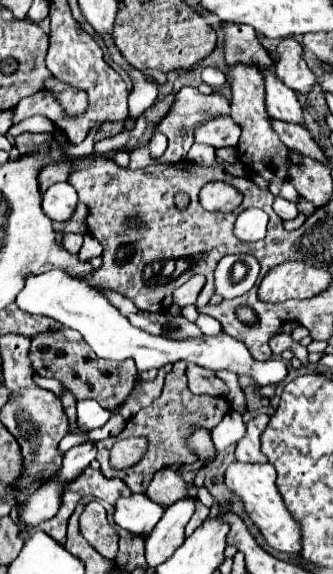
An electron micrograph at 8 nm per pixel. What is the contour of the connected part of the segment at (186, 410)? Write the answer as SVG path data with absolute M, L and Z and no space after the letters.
M183 360L173 364L171 372L167 372L165 376L165 386L161 396L147 408L139 410L135 414L135 418L127 420L125 430L119 434L119 438L129 438L129 436L145 436L149 440L149 450L145 452L145 456L139 460L139 464L135 464L133 468L125 468L121 472L117 472L115 468L111 468L109 464L109 452L111 446L115 444L115 438L107 438L107 440L99 440L95 442L97 446L97 460L101 464L101 470L105 476L119 476L123 482L127 482L127 486L131 488L131 492L145 492L153 474L159 472L161 468L169 468L173 464L193 464L195 456L191 452L185 450L185 438L191 434L193 426L205 426L207 430L211 430L215 424L221 422L221 418L227 414L229 404L223 398L215 398L215 396L193 396L193 392L189 392L186 377L187 363Z

